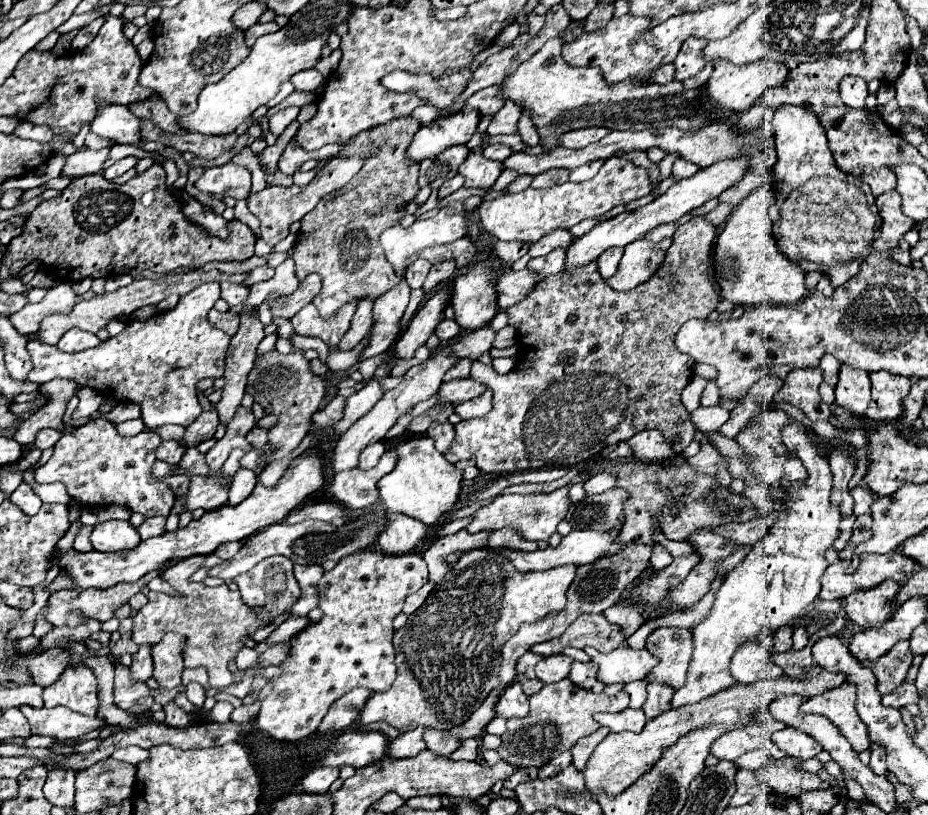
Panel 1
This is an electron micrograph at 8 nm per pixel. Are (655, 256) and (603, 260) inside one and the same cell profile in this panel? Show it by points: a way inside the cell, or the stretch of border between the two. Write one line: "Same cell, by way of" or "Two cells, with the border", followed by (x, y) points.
Two cells, with the border (606, 281), (608, 278), (611, 278), (617, 272), (618, 266), (620, 265), (624, 253), (624, 248)

